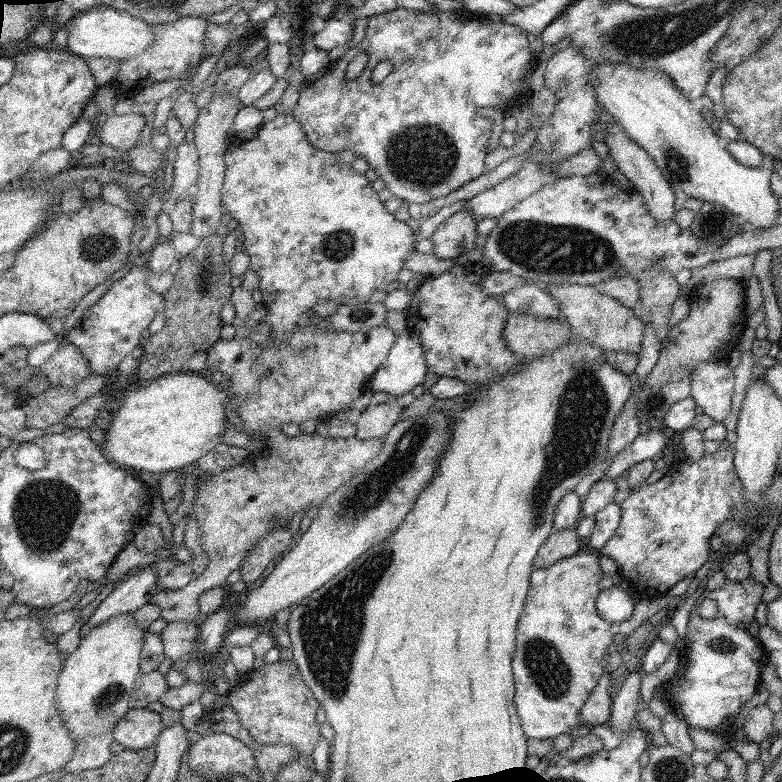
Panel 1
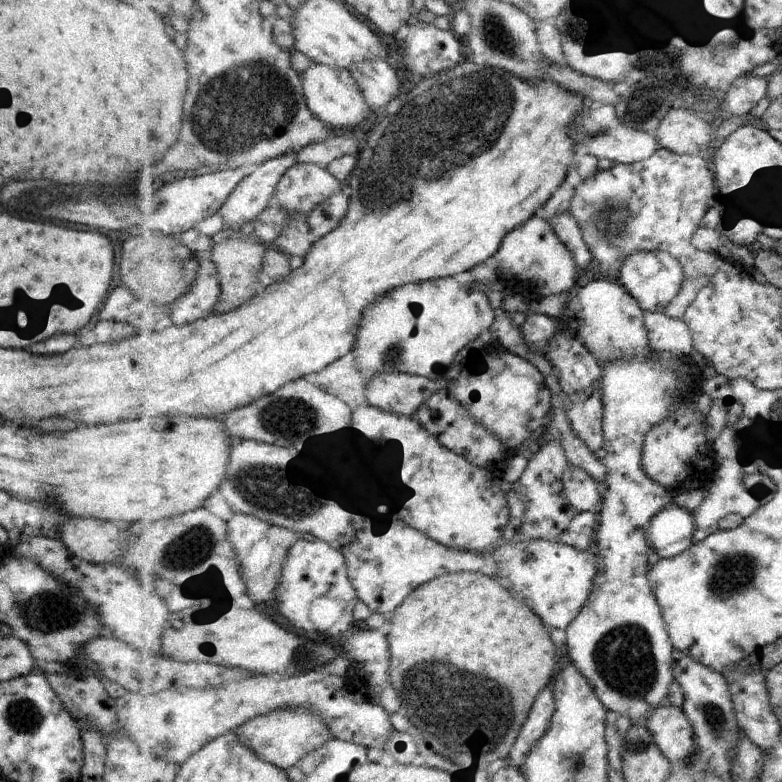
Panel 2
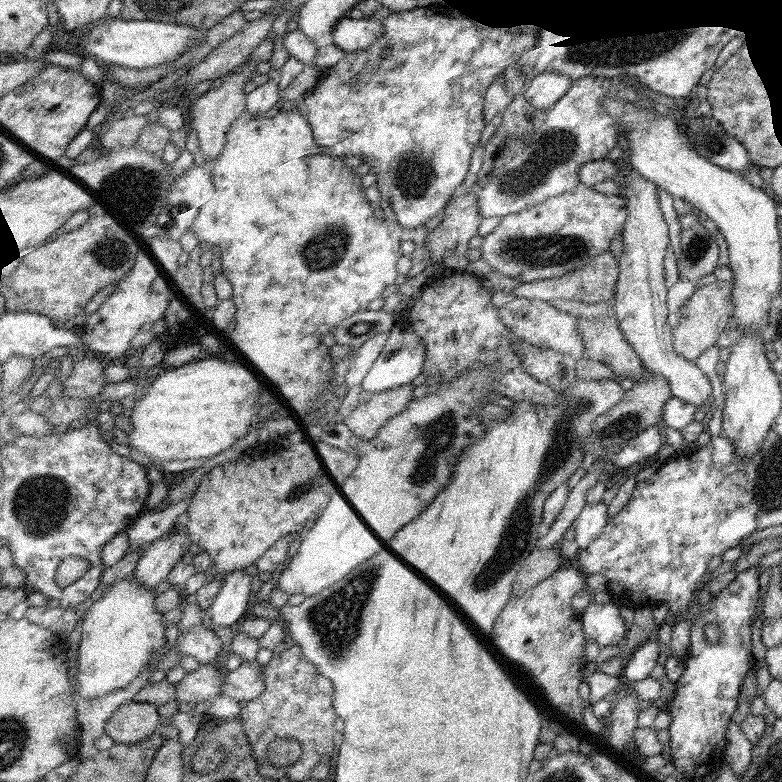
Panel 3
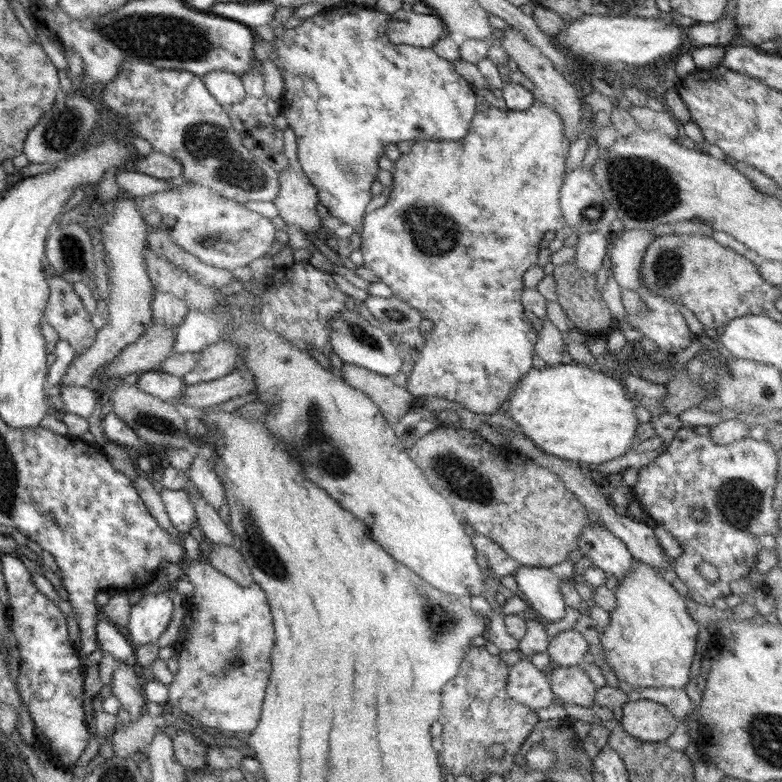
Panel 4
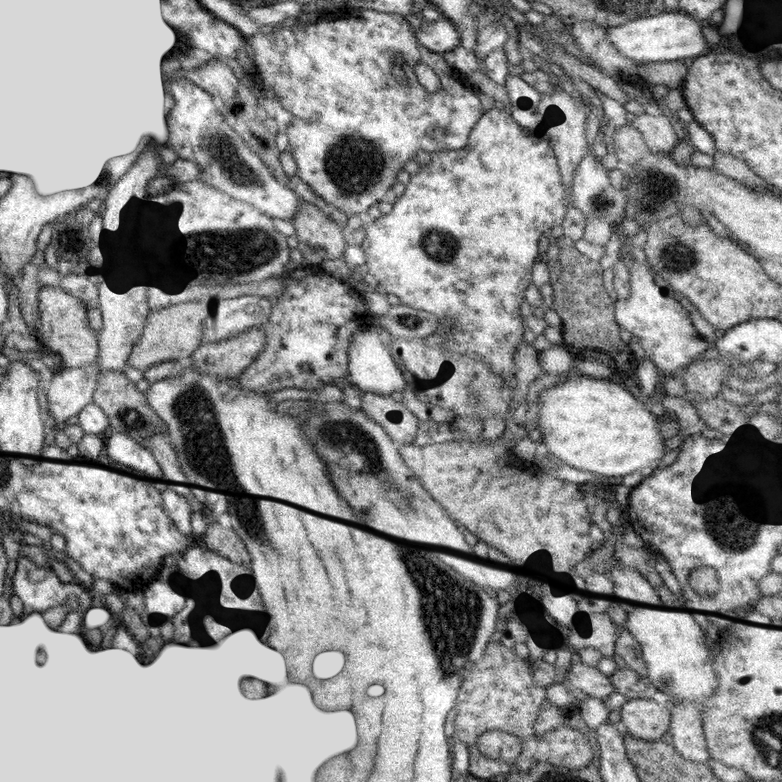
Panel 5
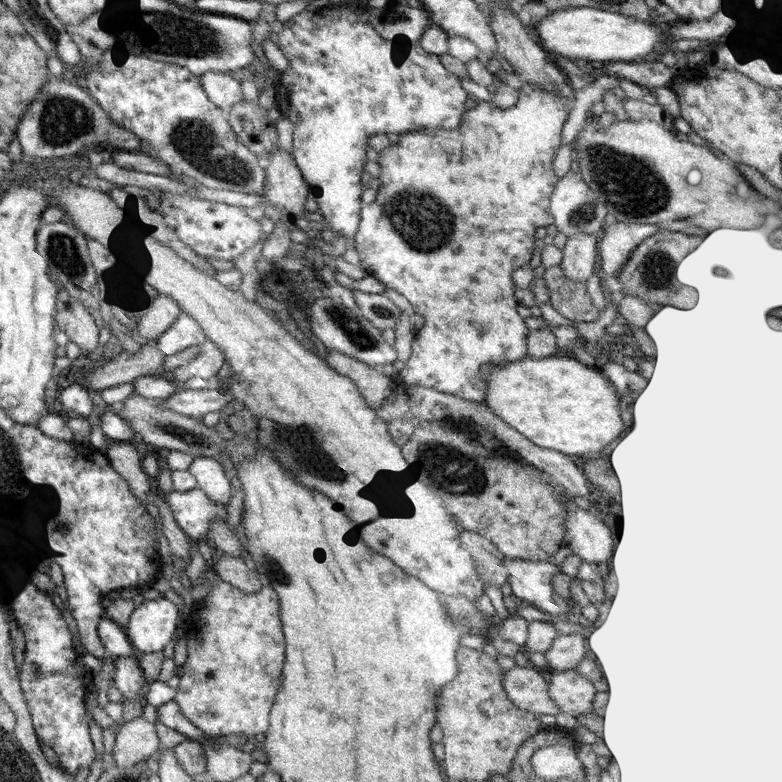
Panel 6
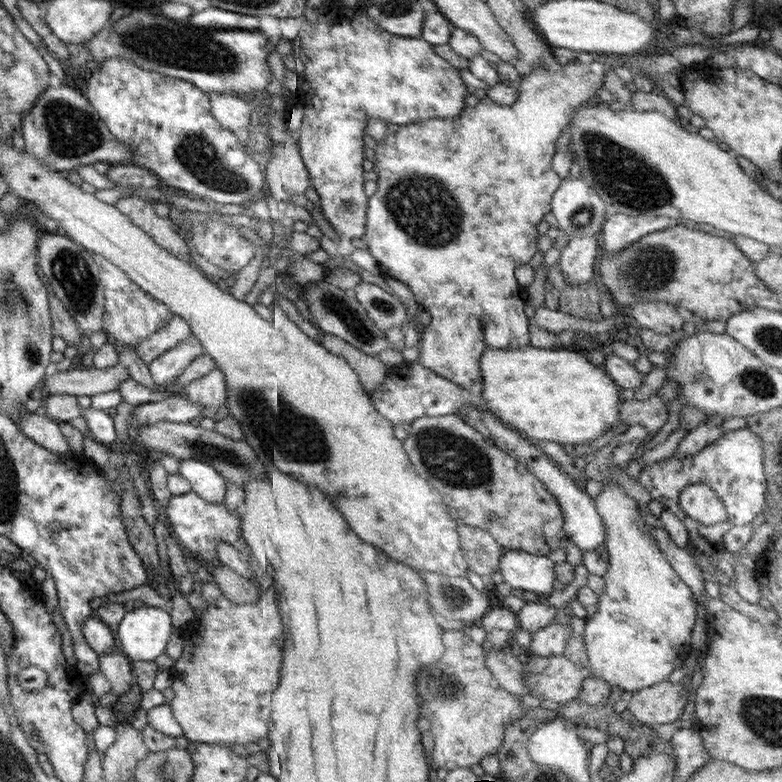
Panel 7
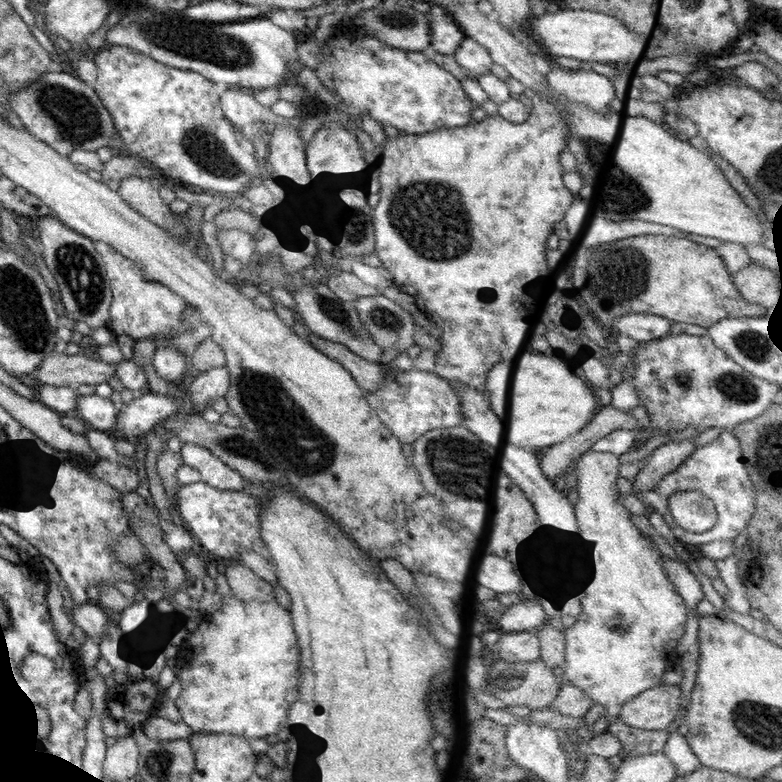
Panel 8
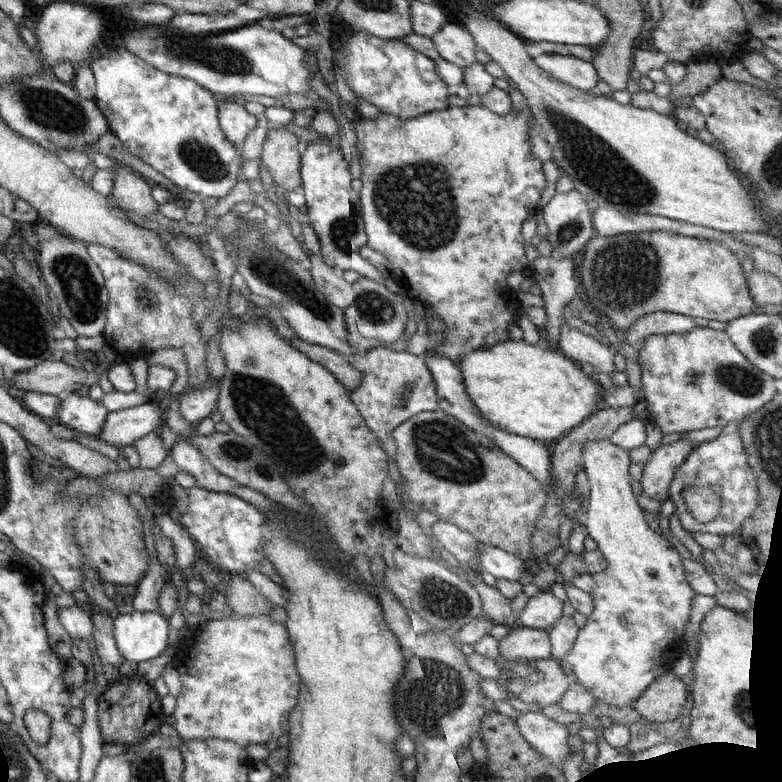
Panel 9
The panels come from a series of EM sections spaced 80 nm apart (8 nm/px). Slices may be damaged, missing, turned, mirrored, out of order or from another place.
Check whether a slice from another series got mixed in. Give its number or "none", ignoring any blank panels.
2

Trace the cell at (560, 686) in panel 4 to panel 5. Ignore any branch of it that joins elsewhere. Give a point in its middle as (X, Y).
(589, 680)

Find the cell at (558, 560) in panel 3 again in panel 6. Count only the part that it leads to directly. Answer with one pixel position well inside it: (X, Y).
(232, 569)

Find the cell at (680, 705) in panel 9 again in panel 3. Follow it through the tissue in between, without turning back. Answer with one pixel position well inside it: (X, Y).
(131, 723)

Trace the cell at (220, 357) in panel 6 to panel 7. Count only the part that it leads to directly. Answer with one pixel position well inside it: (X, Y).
(209, 391)

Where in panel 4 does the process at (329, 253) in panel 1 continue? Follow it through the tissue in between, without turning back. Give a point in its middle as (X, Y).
(465, 218)

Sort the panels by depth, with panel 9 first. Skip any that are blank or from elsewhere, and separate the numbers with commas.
9, 8, 7, 6, 4, 3, 5, 1

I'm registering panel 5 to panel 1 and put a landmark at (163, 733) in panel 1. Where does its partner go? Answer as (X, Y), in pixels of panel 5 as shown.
(620, 725)

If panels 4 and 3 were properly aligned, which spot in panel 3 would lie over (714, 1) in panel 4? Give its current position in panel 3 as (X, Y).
(67, 6)

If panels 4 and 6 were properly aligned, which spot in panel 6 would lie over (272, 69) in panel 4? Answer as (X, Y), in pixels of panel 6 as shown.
(266, 65)

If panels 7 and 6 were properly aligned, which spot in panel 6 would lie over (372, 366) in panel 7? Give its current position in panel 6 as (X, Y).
(366, 372)

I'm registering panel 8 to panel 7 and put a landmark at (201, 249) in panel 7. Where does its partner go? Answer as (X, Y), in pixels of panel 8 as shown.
(206, 240)

